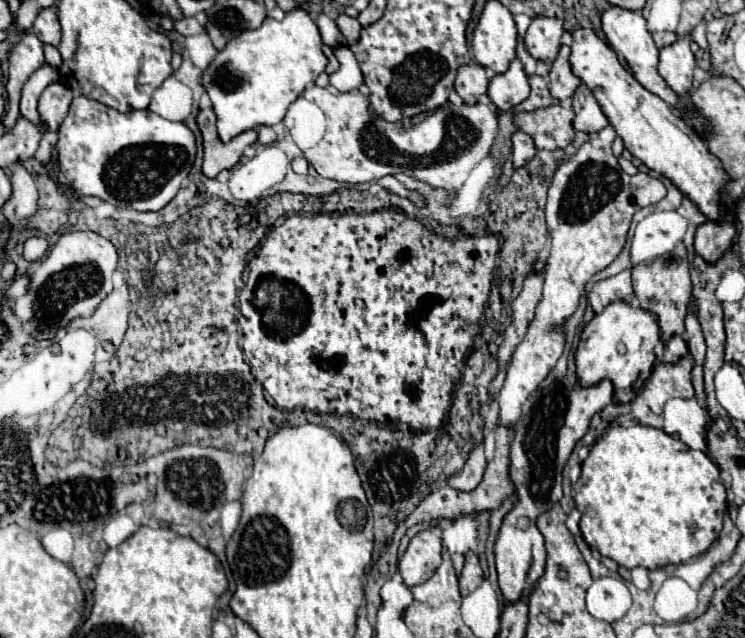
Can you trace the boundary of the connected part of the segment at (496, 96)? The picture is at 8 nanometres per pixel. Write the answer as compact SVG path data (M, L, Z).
M518 58L510 64L510 68L504 74L494 76L488 86L488 96L500 112L512 110L520 102L524 102L528 94L530 94L528 76L524 74L522 62Z

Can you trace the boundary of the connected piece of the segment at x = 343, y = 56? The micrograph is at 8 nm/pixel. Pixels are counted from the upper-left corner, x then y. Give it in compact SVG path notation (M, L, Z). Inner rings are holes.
M338 46L338 48L334 48L334 54L340 62L340 70L330 74L330 84L340 92L350 92L350 90L358 88L364 80L362 80L362 70L360 70L358 60L354 58L352 50L348 46Z

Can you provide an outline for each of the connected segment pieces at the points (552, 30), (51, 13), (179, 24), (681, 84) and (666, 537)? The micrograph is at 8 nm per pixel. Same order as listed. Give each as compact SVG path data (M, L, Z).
M534 18L526 36L524 44L526 50L542 62L554 62L560 50L560 36L562 36L562 20L558 18Z
M54 6L40 10L38 18L34 20L32 32L34 32L44 44L58 46L58 42L62 40L62 28L60 28L60 22L58 22L56 8L54 8Z
M180 18L180 20L174 20L174 30L182 36L192 36L192 34L204 32L204 26L198 24L196 18Z
M684 36L660 50L658 74L676 92L678 106L682 106L684 100L688 98L688 92L692 88L692 72L696 68L696 60L690 50L690 44L692 44L692 38Z
M634 424L630 428L612 426L590 448L590 456L582 462L582 474L580 474L578 482L574 484L574 502L582 514L580 532L592 550L598 550L602 556L612 558L614 562L618 562L624 568L644 566L648 570L656 570L656 568L662 568L666 564L682 564L682 562L686 562L698 554L706 552L714 544L714 540L718 540L718 534L720 534L722 522L724 522L724 512L726 512L726 486L724 486L724 480L720 476L718 466L708 458L706 452L690 450L684 442L678 442L676 438L672 438L670 434L666 434L664 430L658 430L658 428L650 428L650 426L642 426L642 424Z

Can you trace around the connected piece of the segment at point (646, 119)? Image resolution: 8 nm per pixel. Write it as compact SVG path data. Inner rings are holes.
M574 30L570 48L570 64L574 76L578 76L590 88L604 116L614 126L616 134L622 138L624 148L634 158L644 162L650 170L670 178L684 192L684 196L688 196L710 220L718 220L722 214L720 194L724 192L728 174L724 172L720 160L710 154L704 140L698 138L694 128L684 124L680 114L672 112L672 108L662 98L648 92L618 62L618 54L602 38L598 38L594 30Z

